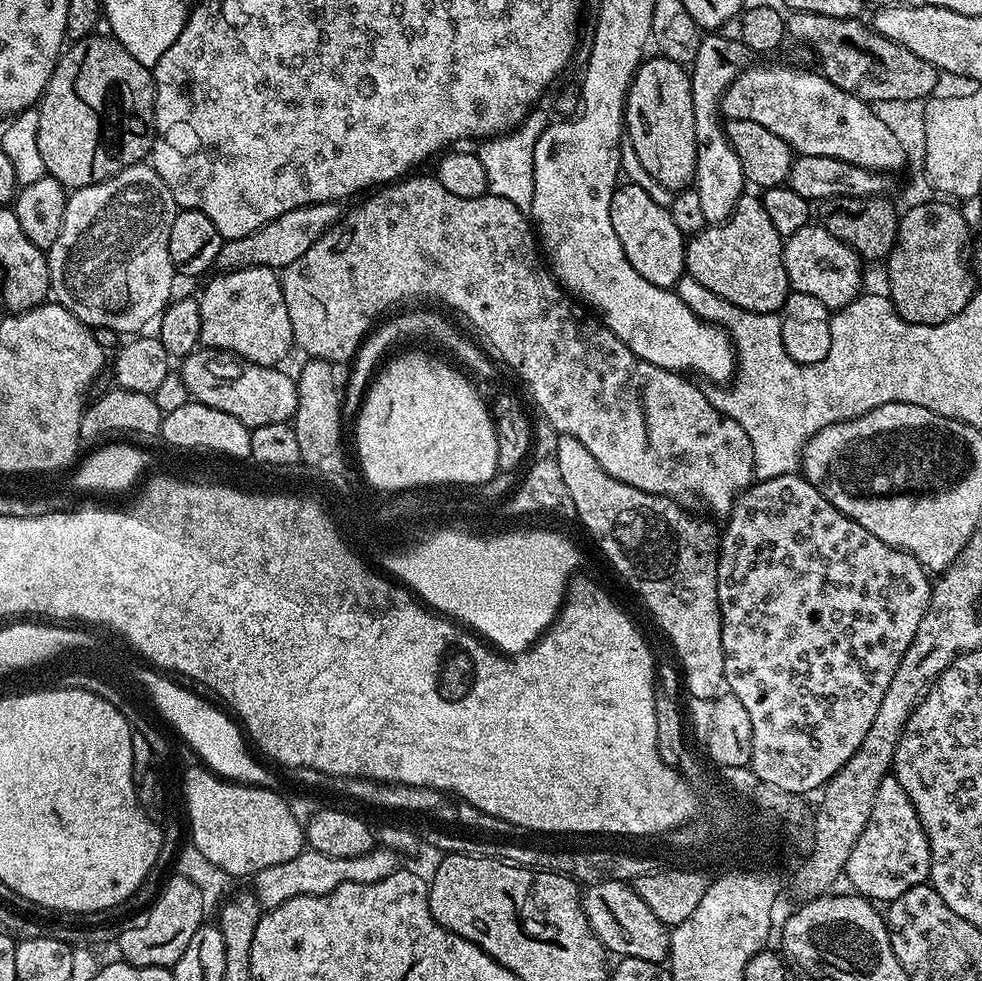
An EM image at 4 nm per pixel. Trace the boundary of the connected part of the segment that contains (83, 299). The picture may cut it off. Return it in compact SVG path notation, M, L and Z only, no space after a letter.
M141 162L130 166L126 170L119 172L117 176L112 176L108 180L103 180L97 184L91 184L85 188L77 188L65 199L64 217L62 218L62 226L58 238L54 242L54 246L47 249L48 269L50 270L50 282L52 283L50 292L54 297L55 303L61 304L66 310L73 312L83 324L89 328L106 327L109 330L121 334L136 334L144 328L148 323L155 321L160 313L168 307L173 299L172 280L174 281L174 273L172 263L170 262L170 226L174 226L174 218L178 211L178 205L174 202L174 198L170 194L170 190L166 186L166 182L162 182L162 178L158 178L158 174L152 169L151 163Z

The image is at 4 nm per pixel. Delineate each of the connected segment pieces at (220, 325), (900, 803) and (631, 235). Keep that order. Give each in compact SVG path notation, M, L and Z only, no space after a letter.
M253 266L252 268L237 268L235 270L224 270L219 273L221 276L216 276L212 281L209 282L208 285L204 288L204 293L199 293L198 299L200 301L200 309L202 310L202 334L200 335L200 343L203 347L206 348L217 348L220 352L230 352L234 356L240 356L244 360L249 360L250 362L254 362L255 364L267 364L269 366L279 365L281 362L280 359L283 358L284 355L287 354L288 351L293 351L294 341L292 338L292 327L290 326L290 314L286 314L286 298L282 298L282 286L280 285L280 278L275 268L263 268L262 266Z
M889 774L882 786L878 786L874 810L870 810L870 818L858 842L854 842L854 850L850 850L843 875L846 880L848 876L859 895L873 902L891 902L906 890L925 883L929 870L930 846L918 810L914 810L914 802L895 776Z
M624 182L610 198L610 226L614 226L614 234L618 234L618 242L622 242L622 250L630 266L634 266L634 270L638 270L638 274L642 274L646 282L654 282L654 286L659 288L675 289L680 277L686 272L684 267L686 237L678 230L678 226L674 226L674 218L670 218L667 207L654 202L641 186Z

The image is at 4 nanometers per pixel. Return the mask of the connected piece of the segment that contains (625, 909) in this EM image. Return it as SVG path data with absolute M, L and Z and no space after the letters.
M604 881L589 884L582 899L584 913L594 934L613 957L642 958L655 964L664 964L667 961L669 929L658 918L654 918L654 910L650 910L650 906L642 902L631 883Z

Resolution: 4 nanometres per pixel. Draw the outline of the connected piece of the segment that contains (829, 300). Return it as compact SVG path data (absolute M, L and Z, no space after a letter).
M809 222L798 234L784 241L784 265L788 275L788 287L793 292L813 295L831 310L845 308L861 295L860 267L862 261L853 248L846 246L834 234L830 234L819 223Z

